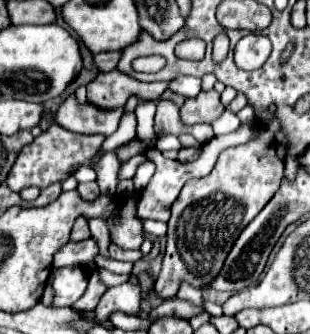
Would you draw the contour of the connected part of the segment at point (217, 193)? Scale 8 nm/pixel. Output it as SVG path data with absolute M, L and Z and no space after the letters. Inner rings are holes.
M276 117L256 119L256 133L252 141L222 151L208 177L188 181L184 185L180 197L172 205L164 263L154 285L154 293L160 299L174 297L182 281L204 289L220 273L224 257L232 249L244 225L248 225L274 197L276 189L280 189L288 149L286 141L288 139Z

